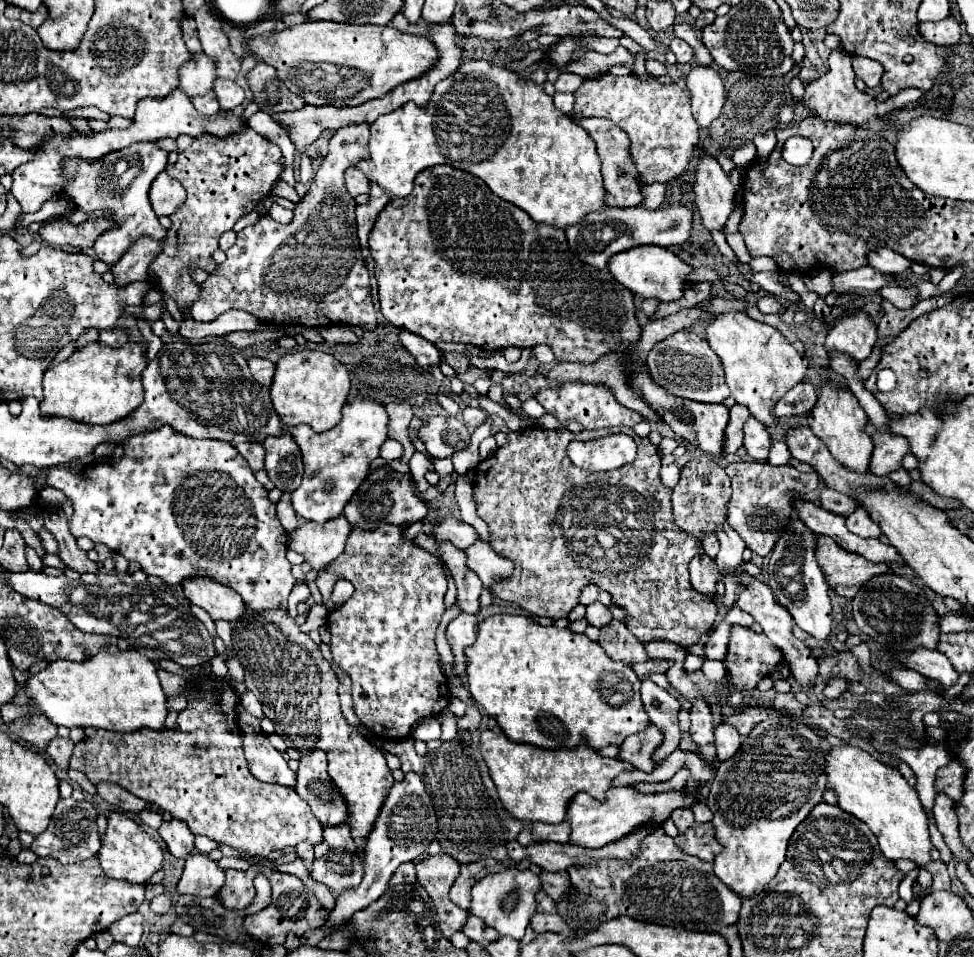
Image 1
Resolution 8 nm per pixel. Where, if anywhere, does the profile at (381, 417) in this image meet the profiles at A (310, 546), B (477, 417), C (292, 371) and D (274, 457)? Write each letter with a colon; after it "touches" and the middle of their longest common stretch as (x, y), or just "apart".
A: touches (323, 522)
B: apart
C: touches (323, 430)
D: touches (301, 457)

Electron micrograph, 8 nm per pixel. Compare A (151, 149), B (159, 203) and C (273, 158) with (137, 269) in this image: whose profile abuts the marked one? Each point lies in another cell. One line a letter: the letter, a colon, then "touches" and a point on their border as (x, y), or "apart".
A: touches (134, 243)
B: apart
C: touches (153, 258)

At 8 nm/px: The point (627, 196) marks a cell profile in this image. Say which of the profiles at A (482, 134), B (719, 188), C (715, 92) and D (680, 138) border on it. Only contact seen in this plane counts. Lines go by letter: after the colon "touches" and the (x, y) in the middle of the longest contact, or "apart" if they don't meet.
A: touches (601, 169)
B: apart
C: apart
D: touches (627, 148)

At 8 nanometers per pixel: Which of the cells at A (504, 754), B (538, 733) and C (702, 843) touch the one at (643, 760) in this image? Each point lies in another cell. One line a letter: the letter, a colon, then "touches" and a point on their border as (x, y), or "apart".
A: touches (627, 761)
B: touches (634, 733)
C: apart

